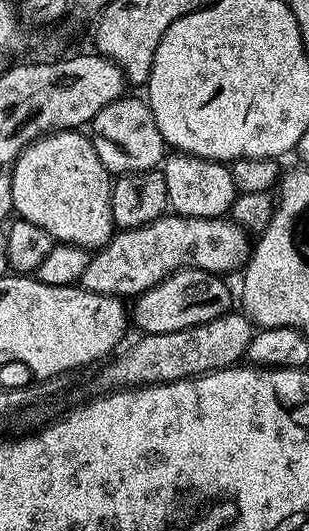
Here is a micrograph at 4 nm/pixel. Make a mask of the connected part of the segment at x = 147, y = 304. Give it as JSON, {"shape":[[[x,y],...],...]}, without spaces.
{"shape":[[[185,267],[181,271],[176,271],[175,273],[171,273],[167,276],[163,281],[159,281],[156,285],[154,285],[151,289],[147,289],[144,291],[142,295],[136,296],[132,300],[131,303],[131,323],[134,328],[138,327],[138,332],[147,334],[147,335],[158,335],[159,333],[175,333],[179,329],[191,329],[195,325],[207,325],[207,321],[215,321],[215,317],[223,317],[224,315],[230,314],[232,305],[235,303],[235,295],[229,292],[229,287],[225,284],[226,280],[222,278],[220,275],[213,275],[209,271],[200,271],[199,269],[195,269],[194,267]]]}

